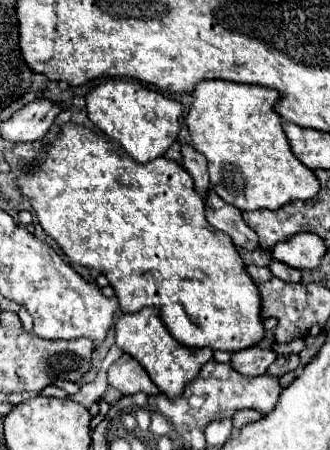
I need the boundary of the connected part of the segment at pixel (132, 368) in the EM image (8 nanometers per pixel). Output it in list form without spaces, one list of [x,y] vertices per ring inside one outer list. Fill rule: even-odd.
[[[126,353],[110,367],[108,381],[112,387],[122,391],[122,395],[134,395],[134,393],[158,395],[160,393],[154,381],[144,371],[144,367]]]

